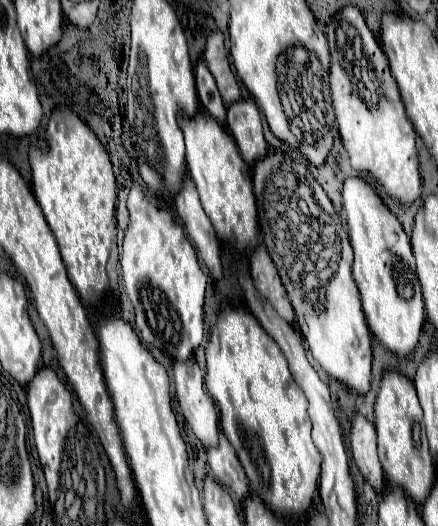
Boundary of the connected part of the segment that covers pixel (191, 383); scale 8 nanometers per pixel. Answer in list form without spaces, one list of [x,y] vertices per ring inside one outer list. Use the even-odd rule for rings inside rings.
[[[194,361],[174,363],[174,387],[180,411],[198,437],[198,441],[208,447],[218,441],[218,413],[206,393],[204,375]]]

